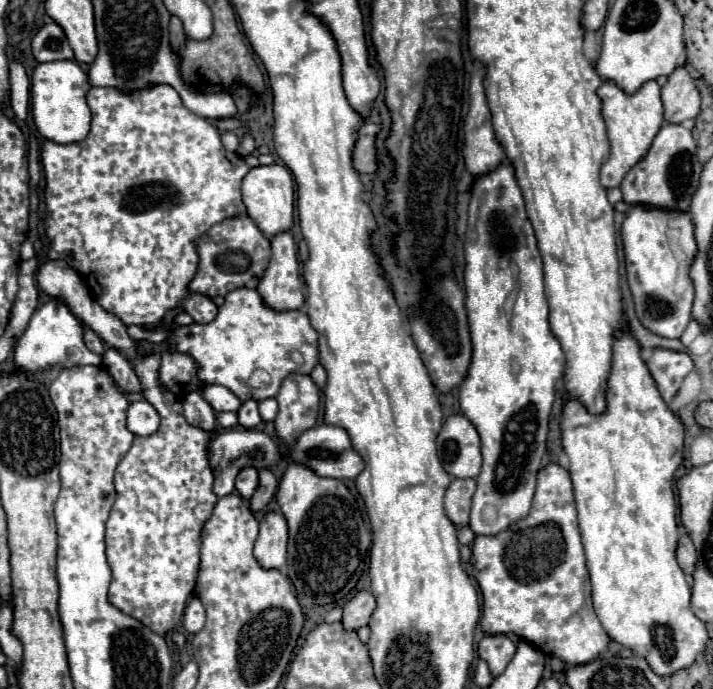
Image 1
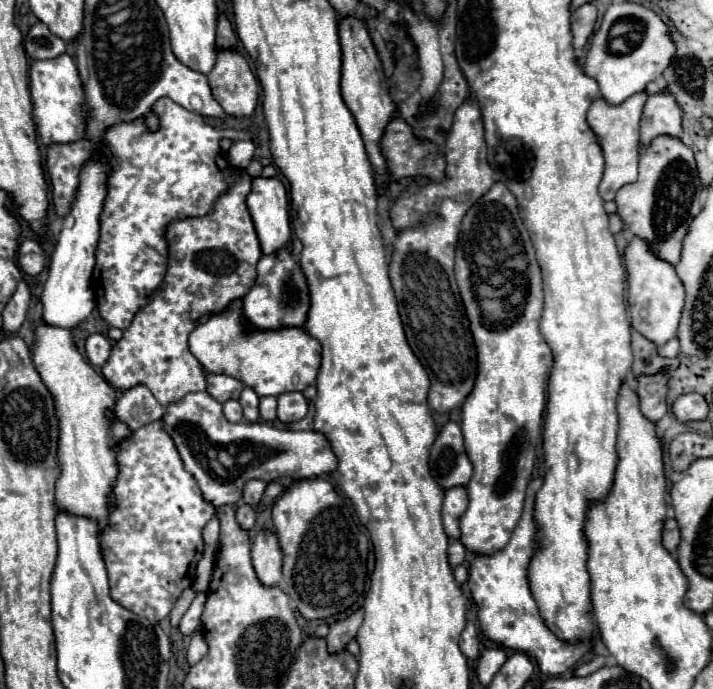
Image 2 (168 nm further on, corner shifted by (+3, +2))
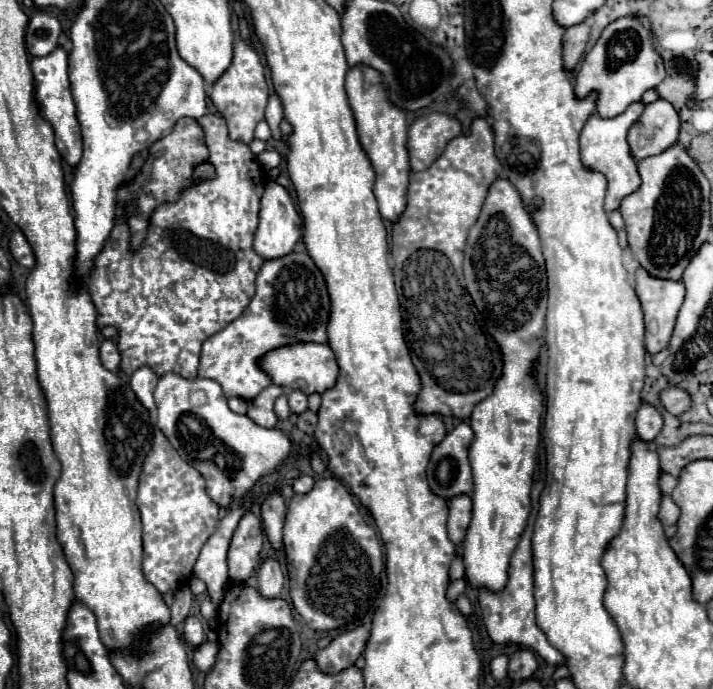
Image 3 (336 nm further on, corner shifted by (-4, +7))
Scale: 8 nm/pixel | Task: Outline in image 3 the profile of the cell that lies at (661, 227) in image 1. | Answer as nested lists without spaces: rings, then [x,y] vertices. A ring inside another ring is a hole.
[[[639,267],[635,291],[641,301],[643,315],[645,315],[645,347],[651,355],[655,355],[669,345],[671,333],[675,329],[677,313],[679,313],[683,299],[685,299],[685,285],[681,281],[673,281],[673,279],[659,279],[659,277],[647,273],[643,267]]]

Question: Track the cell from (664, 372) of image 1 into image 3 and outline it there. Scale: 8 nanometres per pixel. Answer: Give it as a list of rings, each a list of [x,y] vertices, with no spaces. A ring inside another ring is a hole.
[[[641,403],[639,411],[637,411],[637,435],[643,441],[653,441],[663,429],[663,417],[661,413],[649,405],[649,403]]]

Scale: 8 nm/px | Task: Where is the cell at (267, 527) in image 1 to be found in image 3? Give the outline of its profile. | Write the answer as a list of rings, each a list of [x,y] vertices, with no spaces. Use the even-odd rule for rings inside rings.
[[[267,557],[257,571],[257,585],[265,597],[279,597],[285,585],[285,571],[277,557]]]

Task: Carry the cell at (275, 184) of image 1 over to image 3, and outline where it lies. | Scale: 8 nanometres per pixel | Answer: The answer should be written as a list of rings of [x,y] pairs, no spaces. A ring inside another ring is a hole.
[[[269,181],[265,187],[265,193],[261,197],[261,211],[259,211],[259,227],[255,233],[253,249],[263,257],[263,259],[277,259],[293,251],[295,243],[301,237],[301,215],[297,213],[289,193],[285,187],[281,187],[275,181]]]

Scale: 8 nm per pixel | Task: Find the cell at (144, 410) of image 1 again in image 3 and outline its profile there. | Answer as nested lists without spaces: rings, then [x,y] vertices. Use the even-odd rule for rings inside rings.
[[[141,367],[139,371],[135,371],[131,375],[131,389],[135,391],[141,405],[151,413],[155,413],[155,409],[157,409],[155,399],[153,399],[153,391],[157,387],[157,381],[159,381],[159,377],[149,367]]]

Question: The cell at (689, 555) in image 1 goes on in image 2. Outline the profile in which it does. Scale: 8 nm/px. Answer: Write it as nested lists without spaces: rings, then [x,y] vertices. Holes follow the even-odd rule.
[[[666,518],[664,522],[664,530],[662,530],[662,544],[668,552],[676,552],[676,546],[680,542],[680,532],[678,532],[678,524],[674,518]]]

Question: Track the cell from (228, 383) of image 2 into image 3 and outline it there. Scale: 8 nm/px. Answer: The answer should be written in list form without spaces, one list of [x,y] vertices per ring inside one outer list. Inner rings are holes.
[[[289,253],[279,259],[269,259],[263,263],[259,275],[257,275],[257,291],[255,291],[251,303],[247,305],[247,309],[243,311],[243,315],[239,319],[235,319],[233,323],[229,323],[219,333],[211,335],[203,343],[199,377],[217,381],[223,387],[223,393],[227,397],[243,397],[249,401],[271,383],[271,379],[257,365],[259,357],[275,347],[289,345],[289,343],[299,343],[299,341],[327,343],[327,333],[325,333],[327,321],[329,321],[329,295],[325,289],[323,275],[317,269],[317,265],[311,261],[311,257],[307,253]]]

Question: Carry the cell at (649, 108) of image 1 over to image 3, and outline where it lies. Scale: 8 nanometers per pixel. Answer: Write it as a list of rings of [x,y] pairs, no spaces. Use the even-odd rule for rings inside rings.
[[[635,101],[621,115],[611,117],[611,119],[605,119],[605,117],[593,113],[589,117],[589,121],[585,123],[583,131],[581,131],[581,159],[583,159],[583,165],[589,167],[589,169],[595,169],[595,171],[601,171],[607,177],[609,187],[607,187],[607,197],[605,199],[607,199],[607,211],[609,213],[619,207],[623,197],[637,191],[639,185],[641,185],[641,175],[637,171],[637,161],[631,155],[631,149],[629,149],[629,143],[627,143],[627,131],[641,117],[643,109],[645,109],[645,105],[641,101]]]

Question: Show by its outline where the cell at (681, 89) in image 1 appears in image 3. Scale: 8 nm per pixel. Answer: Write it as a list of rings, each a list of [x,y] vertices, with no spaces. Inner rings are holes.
[[[657,99],[645,105],[639,121],[629,129],[627,141],[635,159],[645,159],[663,153],[667,147],[675,145],[679,139],[681,119],[677,109],[665,101]]]

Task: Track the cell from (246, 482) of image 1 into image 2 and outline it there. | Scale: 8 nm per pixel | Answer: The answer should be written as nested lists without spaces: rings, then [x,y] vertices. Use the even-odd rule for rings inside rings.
[[[250,480],[244,488],[244,502],[252,508],[258,508],[258,504],[264,496],[264,490],[266,490],[266,484],[262,480]]]

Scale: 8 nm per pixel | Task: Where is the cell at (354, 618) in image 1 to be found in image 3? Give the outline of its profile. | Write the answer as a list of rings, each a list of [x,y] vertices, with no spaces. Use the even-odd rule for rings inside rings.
[[[363,625],[351,631],[339,633],[325,649],[317,651],[315,661],[319,663],[319,669],[327,673],[335,673],[353,665],[355,659],[363,653],[367,637],[369,637],[369,631]]]

